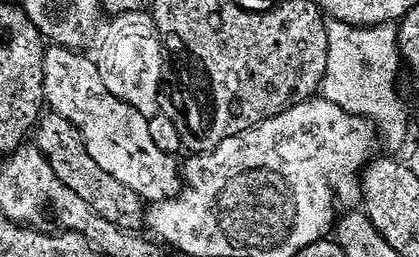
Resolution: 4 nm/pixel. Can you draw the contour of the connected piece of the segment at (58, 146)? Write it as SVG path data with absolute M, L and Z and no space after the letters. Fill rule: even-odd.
M52 111L42 112L36 120L31 139L41 156L51 165L56 177L78 194L101 219L129 229L134 228L138 219L140 222L145 213L143 200L89 158L79 133L68 120Z

